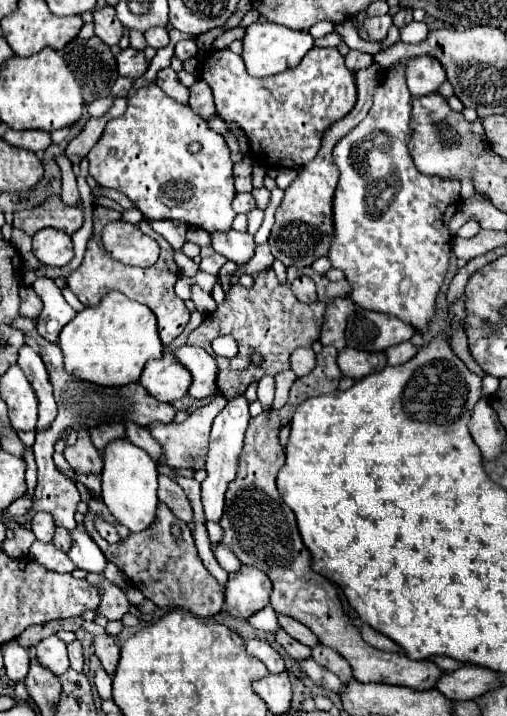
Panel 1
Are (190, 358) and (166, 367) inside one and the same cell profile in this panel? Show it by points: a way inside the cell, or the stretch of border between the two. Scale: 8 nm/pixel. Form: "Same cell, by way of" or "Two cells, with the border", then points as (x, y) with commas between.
Two cells, with the border (172, 351), (174, 359), (192, 374), (190, 393)

